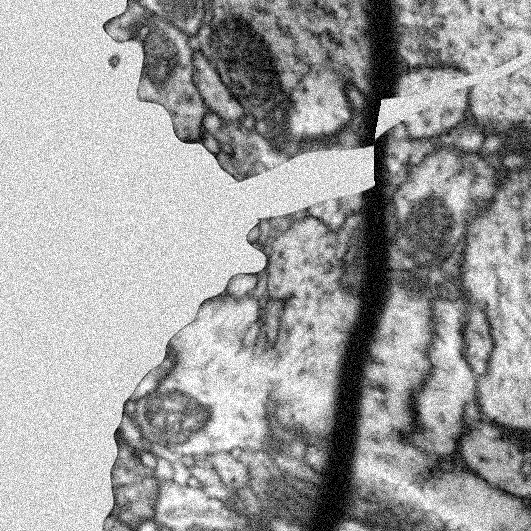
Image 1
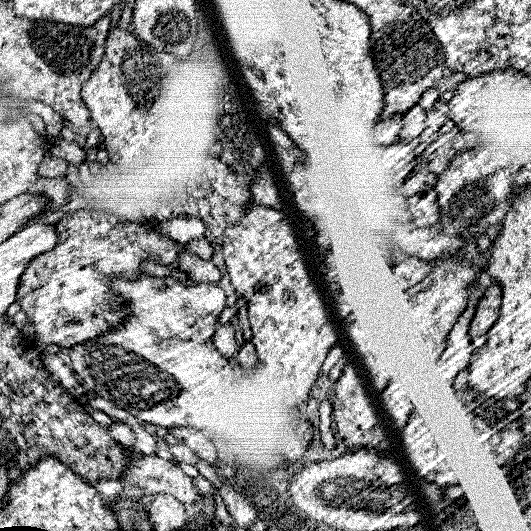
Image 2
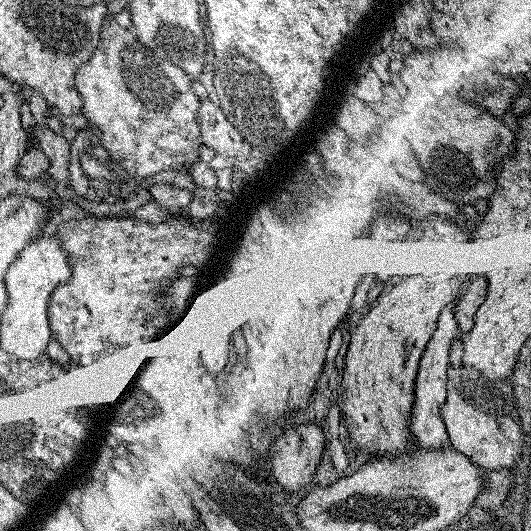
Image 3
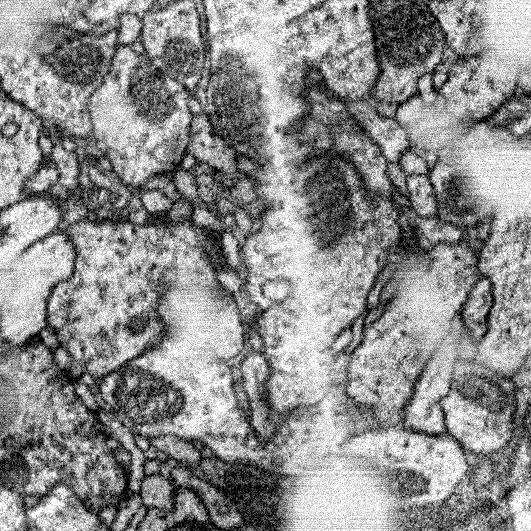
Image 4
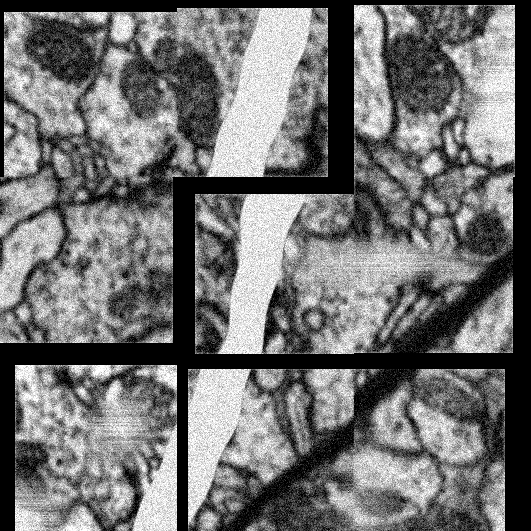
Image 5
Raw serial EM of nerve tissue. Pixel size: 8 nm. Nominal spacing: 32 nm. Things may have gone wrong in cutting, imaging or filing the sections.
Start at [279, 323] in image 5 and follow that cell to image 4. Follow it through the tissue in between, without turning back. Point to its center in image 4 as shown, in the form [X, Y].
[228, 277]

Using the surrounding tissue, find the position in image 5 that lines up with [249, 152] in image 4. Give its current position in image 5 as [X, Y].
[206, 148]

